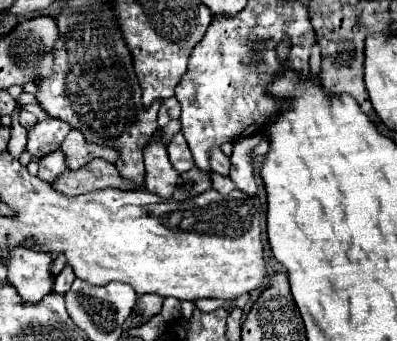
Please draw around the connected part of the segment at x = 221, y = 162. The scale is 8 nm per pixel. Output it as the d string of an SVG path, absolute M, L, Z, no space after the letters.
M213 148L213 150L211 150L209 164L211 164L211 170L213 170L213 172L217 172L217 174L221 174L221 176L227 176L227 174L229 174L231 162L229 162L229 158L227 158L219 148Z

